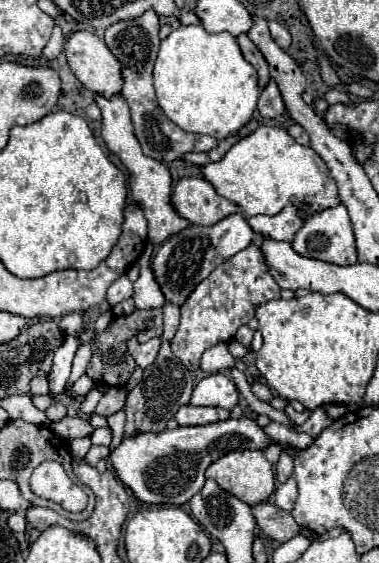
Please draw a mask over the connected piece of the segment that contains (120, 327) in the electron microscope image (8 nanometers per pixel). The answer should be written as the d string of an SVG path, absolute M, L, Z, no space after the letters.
M155 308L153 310L135 310L129 316L117 316L107 330L103 330L101 334L95 334L93 338L93 356L89 360L87 366L87 376L93 378L95 382L103 382L107 386L125 386L129 376L135 370L135 360L131 358L131 354L127 352L127 340L137 334L139 330L147 328L143 334L139 334L142 342L146 342L151 338L160 337L163 332L163 311L162 308Z

